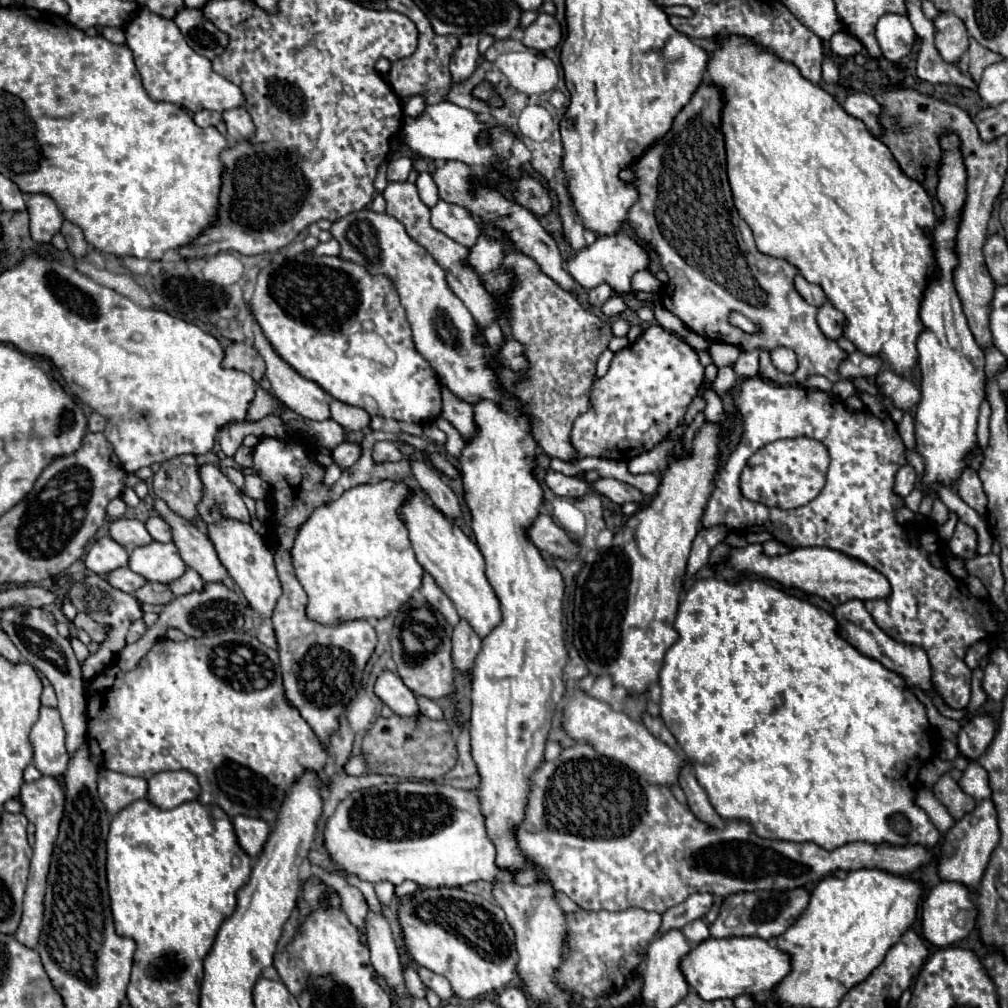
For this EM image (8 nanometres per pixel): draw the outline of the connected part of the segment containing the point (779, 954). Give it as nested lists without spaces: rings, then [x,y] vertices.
[[[728,937],[706,939],[686,955],[682,961],[682,973],[692,989],[706,1001],[734,999],[738,995],[756,995],[762,991],[774,991],[782,979],[790,973],[790,955],[770,945],[760,937]]]

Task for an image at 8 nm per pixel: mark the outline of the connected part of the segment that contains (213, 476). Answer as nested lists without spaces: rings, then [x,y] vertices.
[[[216,465],[200,467],[200,479],[206,487],[202,503],[198,503],[198,513],[204,523],[214,523],[214,519],[222,519],[222,515],[250,523],[250,513],[242,495]]]

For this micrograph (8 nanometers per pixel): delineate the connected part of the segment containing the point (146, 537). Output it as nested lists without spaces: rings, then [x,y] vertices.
[[[116,519],[116,521],[112,521],[110,537],[114,541],[118,541],[122,547],[126,547],[128,551],[154,541],[150,537],[150,533],[146,531],[144,523],[138,519]]]

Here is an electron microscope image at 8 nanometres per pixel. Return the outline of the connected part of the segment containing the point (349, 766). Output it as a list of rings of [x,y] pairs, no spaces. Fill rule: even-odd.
[[[362,755],[350,757],[350,761],[344,765],[344,771],[348,775],[364,775],[366,773],[366,759],[362,759]]]

